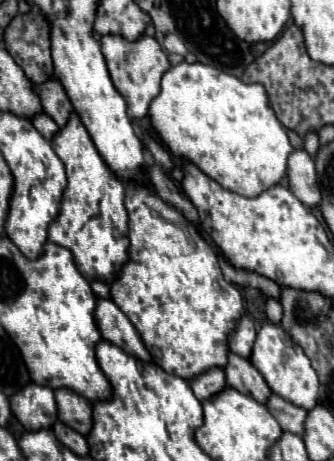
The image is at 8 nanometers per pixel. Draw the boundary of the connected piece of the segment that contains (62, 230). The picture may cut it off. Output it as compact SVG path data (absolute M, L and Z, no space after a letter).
M72 114L72 122L54 136L52 146L66 166L68 188L64 192L58 218L48 230L48 238L50 242L72 250L76 264L88 282L102 280L112 284L128 262L128 212L124 208L124 184L100 158L88 130L76 114Z

